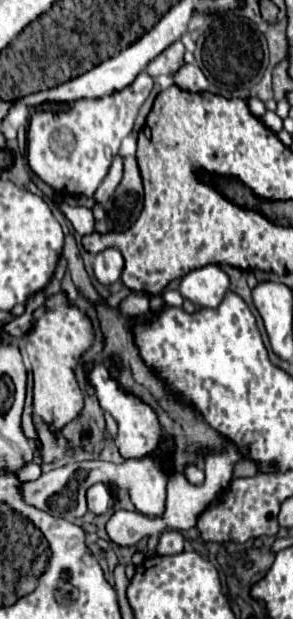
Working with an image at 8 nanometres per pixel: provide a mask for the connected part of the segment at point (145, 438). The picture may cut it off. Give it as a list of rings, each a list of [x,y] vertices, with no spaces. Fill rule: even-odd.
[[[105,366],[93,368],[89,372],[89,382],[95,388],[95,396],[99,398],[101,408],[107,410],[115,418],[115,422],[119,424],[119,434],[117,434],[115,444],[119,446],[121,456],[123,458],[139,458],[139,456],[145,456],[145,454],[157,454],[155,448],[157,448],[157,442],[159,442],[159,428],[161,426],[159,426],[155,412],[147,404],[143,404],[139,398],[119,392],[117,382],[111,380],[111,376],[107,376]]]

